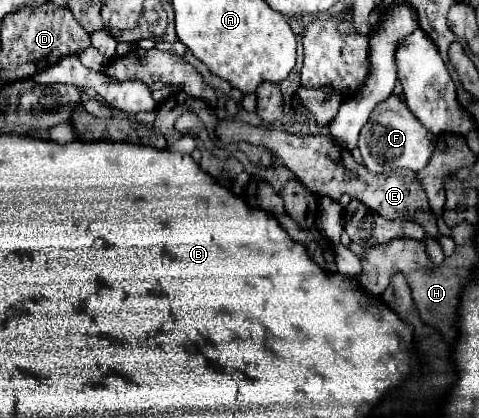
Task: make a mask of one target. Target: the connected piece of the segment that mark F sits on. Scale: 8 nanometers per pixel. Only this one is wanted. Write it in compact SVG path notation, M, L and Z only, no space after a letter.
M391 95L373 109L369 121L361 129L359 149L363 163L371 173L393 173L397 169L421 171L429 163L431 151L435 151L435 139L437 137L431 135L431 131L427 131L415 115L411 115L405 101L399 95Z

